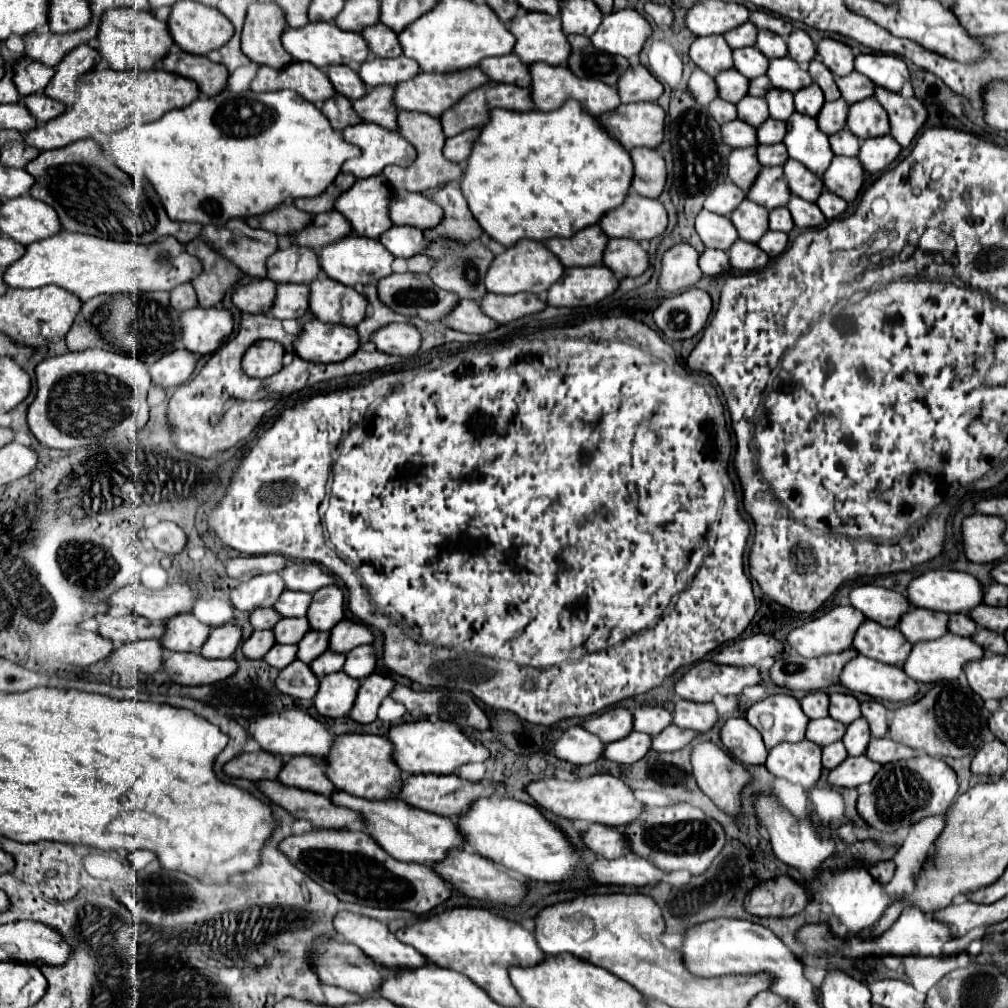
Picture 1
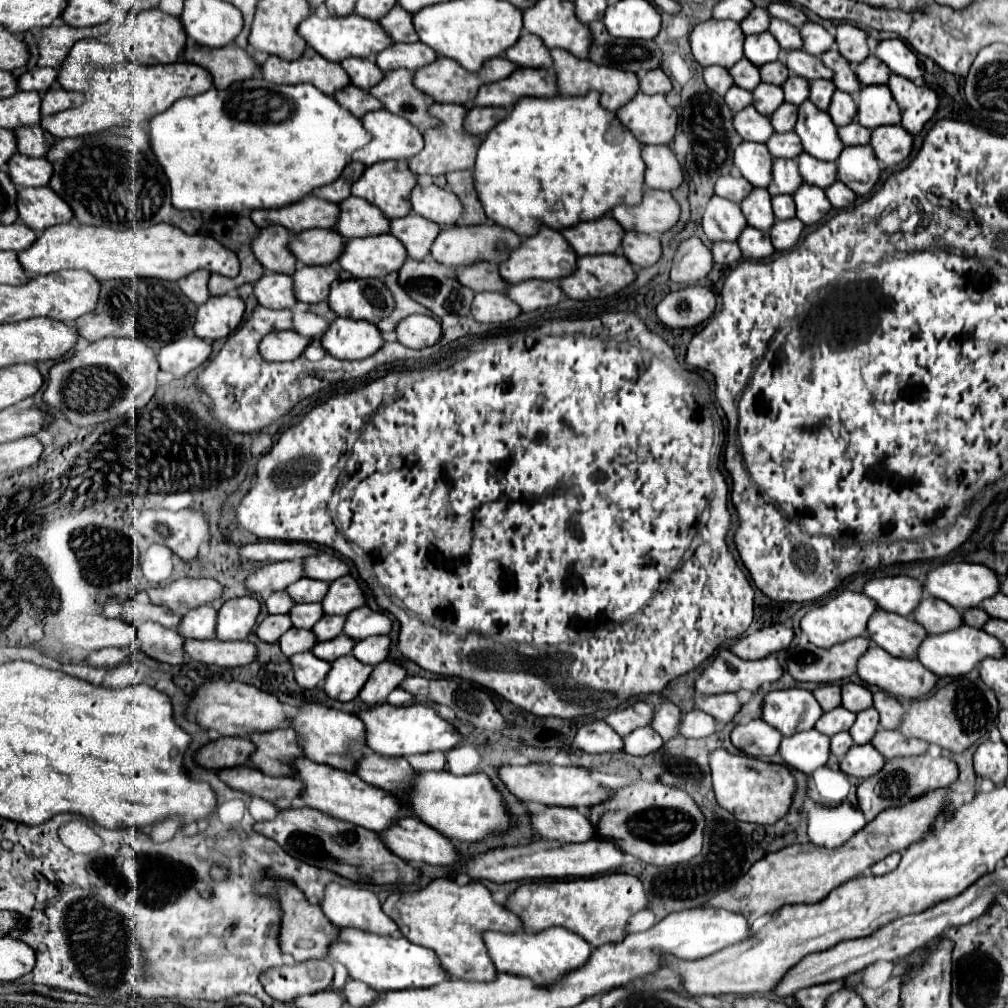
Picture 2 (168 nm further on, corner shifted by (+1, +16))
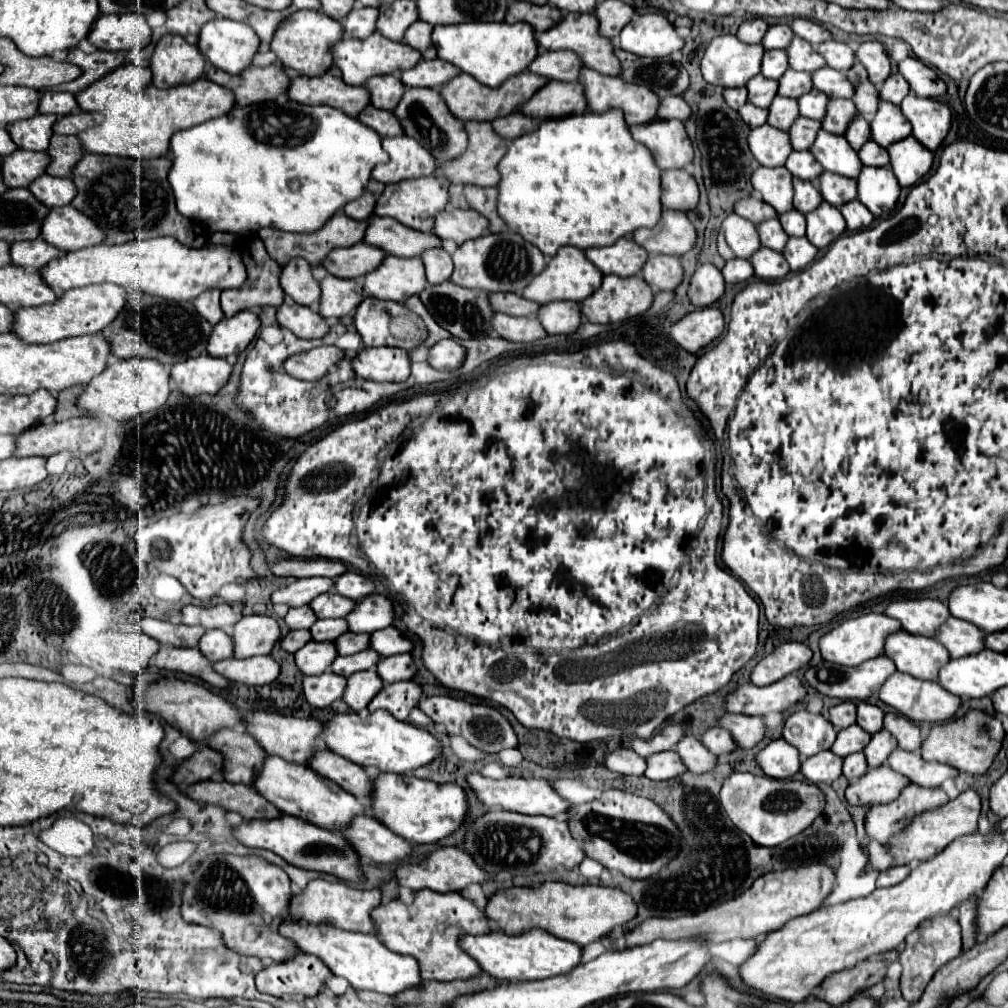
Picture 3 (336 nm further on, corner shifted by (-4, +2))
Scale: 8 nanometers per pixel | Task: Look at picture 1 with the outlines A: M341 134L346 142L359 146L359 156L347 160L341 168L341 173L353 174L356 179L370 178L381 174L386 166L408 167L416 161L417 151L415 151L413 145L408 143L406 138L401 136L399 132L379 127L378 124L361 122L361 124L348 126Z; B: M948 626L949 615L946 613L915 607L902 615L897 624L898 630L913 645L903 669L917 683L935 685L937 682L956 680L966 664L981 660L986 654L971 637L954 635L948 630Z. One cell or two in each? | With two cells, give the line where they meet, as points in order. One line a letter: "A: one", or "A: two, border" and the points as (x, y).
A: one
B: two, border (949, 631), (934, 639), (919, 640), (913, 645)

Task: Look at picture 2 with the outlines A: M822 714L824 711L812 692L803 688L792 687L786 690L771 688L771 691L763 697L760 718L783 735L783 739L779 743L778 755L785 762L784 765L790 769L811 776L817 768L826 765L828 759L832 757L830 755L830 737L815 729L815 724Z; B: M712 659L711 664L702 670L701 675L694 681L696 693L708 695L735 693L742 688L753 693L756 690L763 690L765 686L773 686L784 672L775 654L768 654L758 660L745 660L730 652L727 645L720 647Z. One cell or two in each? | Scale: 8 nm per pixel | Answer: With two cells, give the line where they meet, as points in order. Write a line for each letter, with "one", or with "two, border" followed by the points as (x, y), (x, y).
A: two, border (814, 727), (798, 731), (783, 737)
B: one

